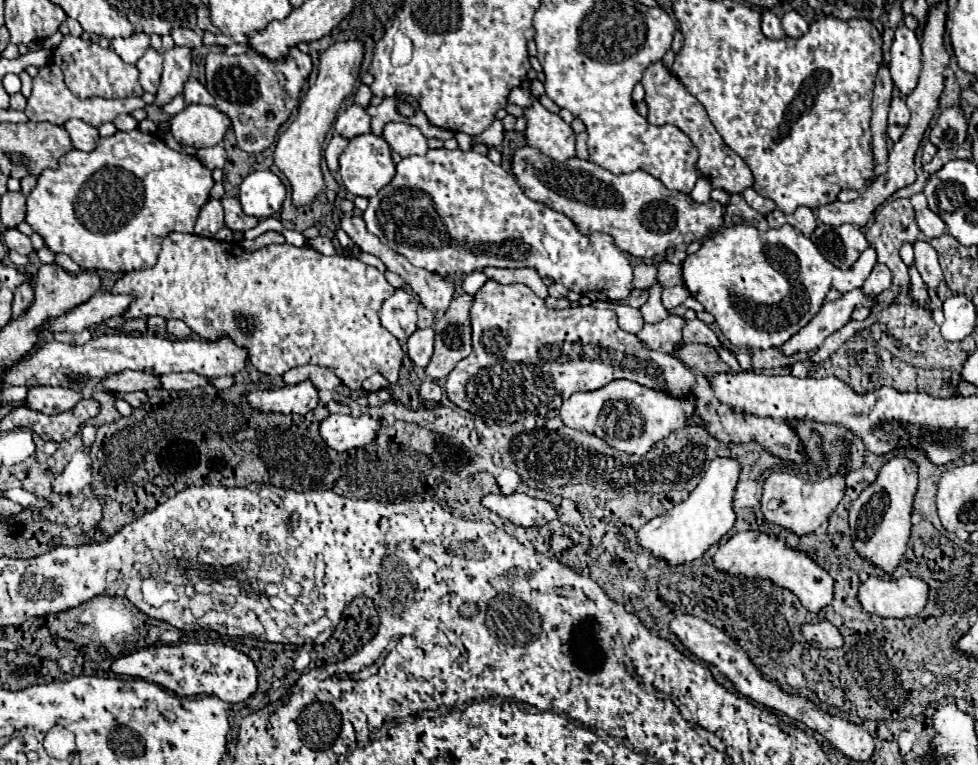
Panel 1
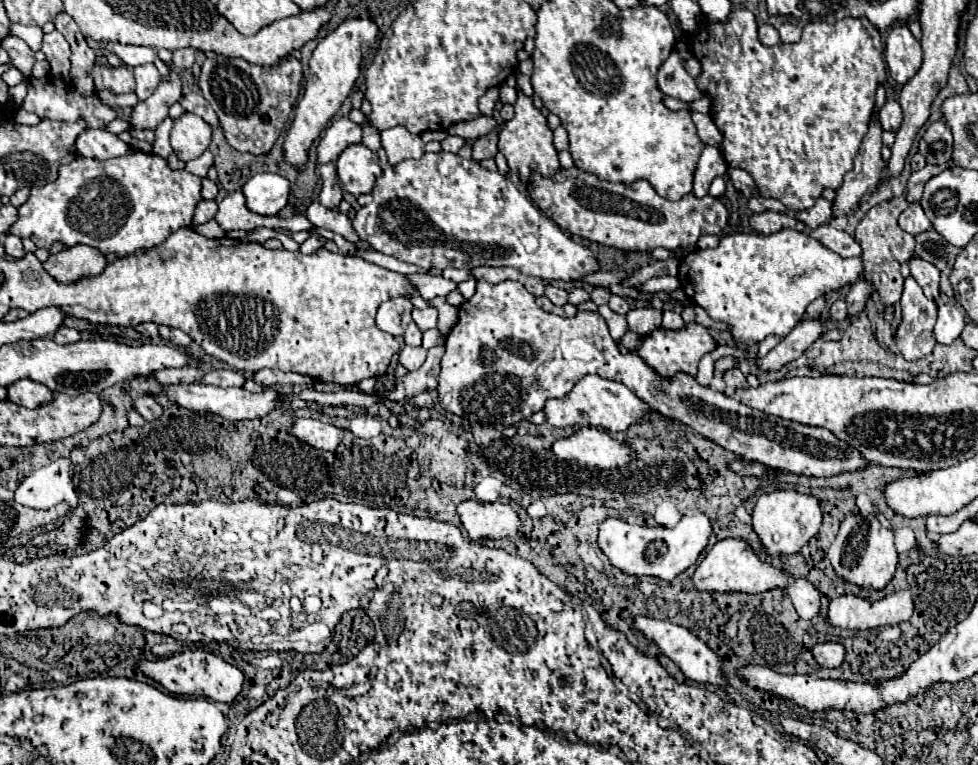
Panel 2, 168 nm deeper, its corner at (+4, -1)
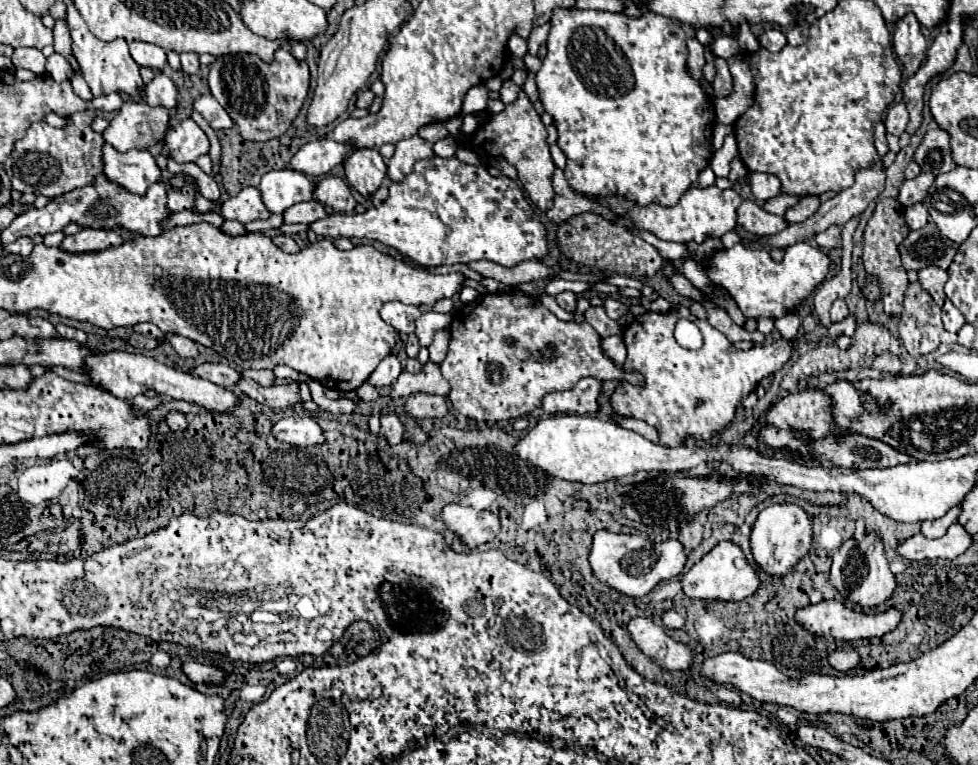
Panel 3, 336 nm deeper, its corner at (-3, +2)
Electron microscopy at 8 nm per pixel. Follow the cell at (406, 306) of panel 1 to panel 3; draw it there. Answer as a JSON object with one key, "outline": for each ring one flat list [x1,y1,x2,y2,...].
{"outline":[[385,303,381,307,381,319,395,327,399,333,413,333,415,331,415,321,421,315,419,307,415,305,405,305,405,303]]}

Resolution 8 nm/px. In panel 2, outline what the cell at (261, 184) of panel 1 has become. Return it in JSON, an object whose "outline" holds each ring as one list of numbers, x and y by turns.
{"outline":[[254,174,242,186,246,208,260,216,276,216,286,204,290,196,290,182,280,174]]}

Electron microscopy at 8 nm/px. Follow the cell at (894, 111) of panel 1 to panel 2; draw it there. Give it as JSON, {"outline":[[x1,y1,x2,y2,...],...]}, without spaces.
{"outline":[[888,100,880,110,880,122,884,130,898,130,902,124,902,108,896,100]]}

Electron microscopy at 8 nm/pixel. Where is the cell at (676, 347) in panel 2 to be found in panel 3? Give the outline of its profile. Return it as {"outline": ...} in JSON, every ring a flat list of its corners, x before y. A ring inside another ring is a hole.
{"outline":[[675,305,667,313,647,311,635,317,635,321,623,329,623,341,627,359,621,367,641,373,645,385,639,387,621,381,611,395,611,407,623,417,635,417,653,425,659,431,659,443,667,447,679,447,689,437,709,441,721,435,731,425,741,401,755,391,761,379,777,373,789,361,793,349,785,339,771,345,753,345,747,351,735,349,723,333,713,329,707,321,695,319,683,305],[677,319,689,319,699,327,703,335,701,349,689,351,675,341,673,327]]}

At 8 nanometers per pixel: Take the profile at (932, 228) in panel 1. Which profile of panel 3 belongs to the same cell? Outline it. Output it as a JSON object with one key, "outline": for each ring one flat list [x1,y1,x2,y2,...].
{"outline":[[921,203,905,209,905,223,909,225,909,229,921,229,927,223,927,219,929,219,929,213]]}

